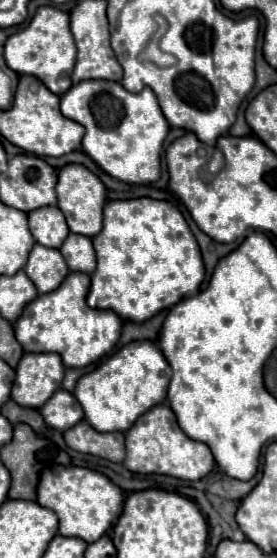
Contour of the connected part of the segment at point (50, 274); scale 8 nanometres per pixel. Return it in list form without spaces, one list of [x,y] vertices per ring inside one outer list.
[[[35,243],[29,253],[29,261],[25,265],[25,273],[29,275],[29,279],[33,279],[39,293],[45,293],[61,285],[61,279],[65,279],[69,267],[59,249]]]

